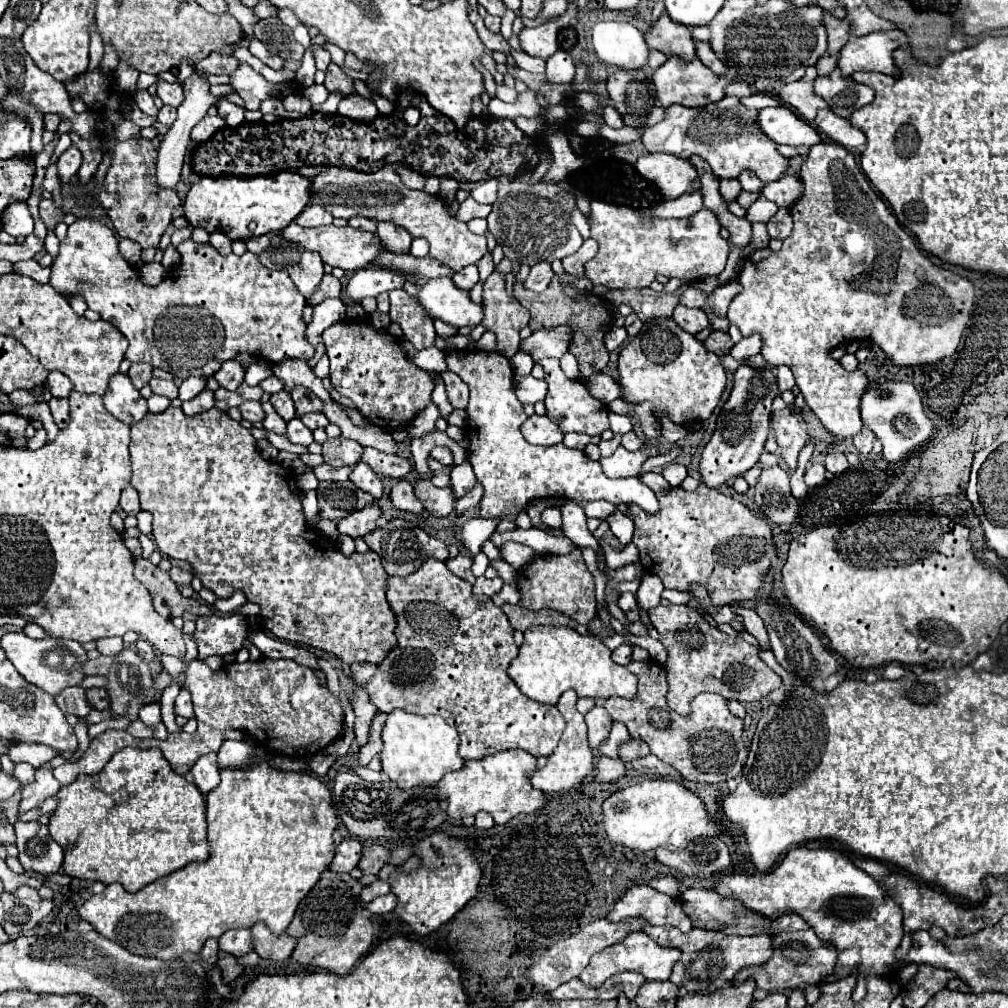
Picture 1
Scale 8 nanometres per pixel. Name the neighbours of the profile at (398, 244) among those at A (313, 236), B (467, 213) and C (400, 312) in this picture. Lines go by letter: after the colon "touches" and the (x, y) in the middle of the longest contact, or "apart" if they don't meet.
A: touches (380, 241)
B: apart
C: apart

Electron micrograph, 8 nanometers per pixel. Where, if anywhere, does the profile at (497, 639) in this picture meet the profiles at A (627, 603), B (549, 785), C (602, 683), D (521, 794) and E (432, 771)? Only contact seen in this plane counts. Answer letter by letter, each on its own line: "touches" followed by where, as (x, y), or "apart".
A: apart
B: touches (562, 731)
C: touches (519, 688)
D: touches (504, 751)
E: touches (435, 715)

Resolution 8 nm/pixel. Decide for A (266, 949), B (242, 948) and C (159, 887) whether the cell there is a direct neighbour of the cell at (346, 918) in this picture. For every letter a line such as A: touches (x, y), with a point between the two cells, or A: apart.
A: touches (295, 942)
B: apart
C: touches (301, 900)

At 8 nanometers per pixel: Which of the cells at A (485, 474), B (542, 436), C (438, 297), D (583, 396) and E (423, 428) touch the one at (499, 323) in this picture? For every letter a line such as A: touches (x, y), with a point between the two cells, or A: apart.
A: touches (502, 354)
B: apart
C: touches (484, 312)
D: apart
E: apart

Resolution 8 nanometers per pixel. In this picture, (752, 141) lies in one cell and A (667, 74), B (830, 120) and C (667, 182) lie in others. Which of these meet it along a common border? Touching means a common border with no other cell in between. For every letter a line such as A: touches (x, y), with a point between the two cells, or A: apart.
A: touches (695, 107)
B: apart
C: touches (668, 153)

